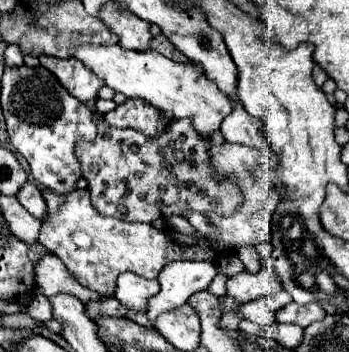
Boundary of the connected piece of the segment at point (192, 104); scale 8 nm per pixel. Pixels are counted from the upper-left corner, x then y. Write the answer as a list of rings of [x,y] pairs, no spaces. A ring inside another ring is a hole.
[[[85,45],[75,51],[75,57],[81,59],[97,77],[105,81],[107,87],[127,95],[127,97],[141,97],[151,101],[153,107],[161,109],[163,113],[171,113],[175,119],[193,117],[193,125],[203,135],[213,135],[219,131],[219,125],[225,115],[233,111],[233,103],[225,93],[217,89],[213,81],[209,81],[201,67],[195,63],[177,63],[163,57],[157,51],[129,51],[121,45]]]

